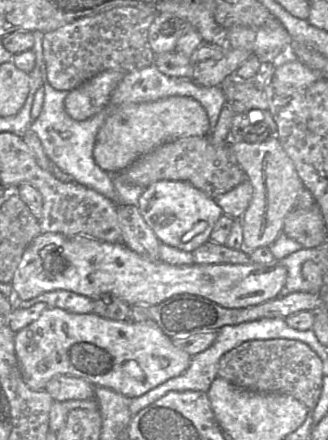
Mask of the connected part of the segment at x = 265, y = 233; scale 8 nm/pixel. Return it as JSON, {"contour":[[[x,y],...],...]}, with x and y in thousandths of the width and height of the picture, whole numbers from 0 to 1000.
{"contour":[[[845,309],[796,325],[704,320],[720,364],[771,427],[765,459],[732,495],[744,568],[771,570],[793,561],[820,561],[860,530],[866,500],[899,473],[927,420]]]}

